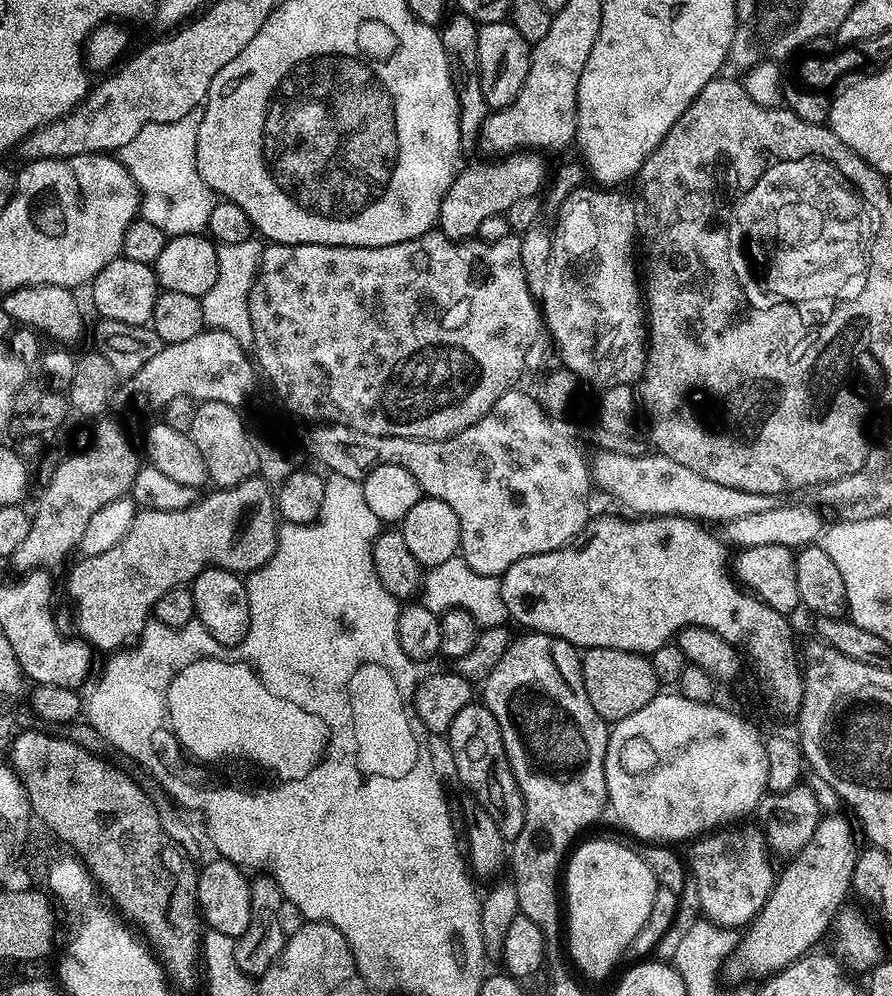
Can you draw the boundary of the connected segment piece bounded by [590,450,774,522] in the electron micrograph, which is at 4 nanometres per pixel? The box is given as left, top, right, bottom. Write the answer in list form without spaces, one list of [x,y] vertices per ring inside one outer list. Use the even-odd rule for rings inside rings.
[[[607,450],[591,461],[590,476],[604,492],[609,492],[620,504],[625,504],[632,514],[644,518],[654,516],[686,516],[689,520],[733,520],[746,514],[759,514],[761,510],[770,510],[774,505],[773,497],[766,494],[750,494],[746,490],[734,490],[730,486],[718,486],[694,470],[686,470],[678,462],[659,454],[627,456]]]

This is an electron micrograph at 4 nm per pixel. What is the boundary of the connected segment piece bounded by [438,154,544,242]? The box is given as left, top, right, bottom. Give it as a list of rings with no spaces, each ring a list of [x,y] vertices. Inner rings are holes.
[[[514,154],[500,164],[484,164],[465,172],[463,169],[442,198],[439,231],[455,242],[471,240],[486,218],[503,217],[518,198],[537,195],[544,184],[544,164],[534,156],[537,155]]]

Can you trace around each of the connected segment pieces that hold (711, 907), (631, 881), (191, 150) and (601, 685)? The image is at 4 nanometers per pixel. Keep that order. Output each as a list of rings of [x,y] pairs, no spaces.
[[[736,826],[731,830],[705,834],[691,845],[692,853],[686,856],[691,879],[698,886],[701,913],[724,928],[740,930],[749,925],[772,893],[774,872],[772,876],[772,864],[768,861],[770,854],[763,835],[752,828],[743,832],[740,826]]]
[[[616,840],[577,843],[574,851],[567,857],[566,871],[562,876],[562,888],[566,893],[566,952],[571,963],[576,963],[592,980],[606,979],[611,974],[612,967],[621,963],[634,934],[638,934],[646,918],[650,918],[650,906],[654,906],[657,887],[655,874],[636,848],[627,848]]]
[[[198,107],[190,110],[186,118],[178,118],[178,122],[173,124],[142,126],[142,130],[138,130],[138,135],[130,138],[130,142],[126,142],[126,146],[122,146],[118,153],[120,164],[126,166],[126,170],[141,190],[142,219],[158,226],[158,229],[162,230],[168,238],[203,233],[210,222],[214,193],[206,186],[206,182],[202,182],[202,174],[198,174],[196,165],[198,126],[202,126],[203,117],[204,109]]]
[[[589,648],[580,660],[580,679],[585,694],[590,698],[590,706],[606,722],[630,718],[634,710],[642,710],[658,694],[654,666],[647,655],[613,648]]]

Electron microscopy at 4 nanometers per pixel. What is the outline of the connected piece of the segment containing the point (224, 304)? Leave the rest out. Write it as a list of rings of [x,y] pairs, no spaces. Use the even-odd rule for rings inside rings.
[[[253,238],[246,242],[221,244],[216,249],[218,254],[218,279],[205,296],[200,297],[204,323],[209,329],[230,334],[245,350],[251,349],[254,342],[254,326],[251,322],[250,296],[260,270],[260,259],[265,245]]]

